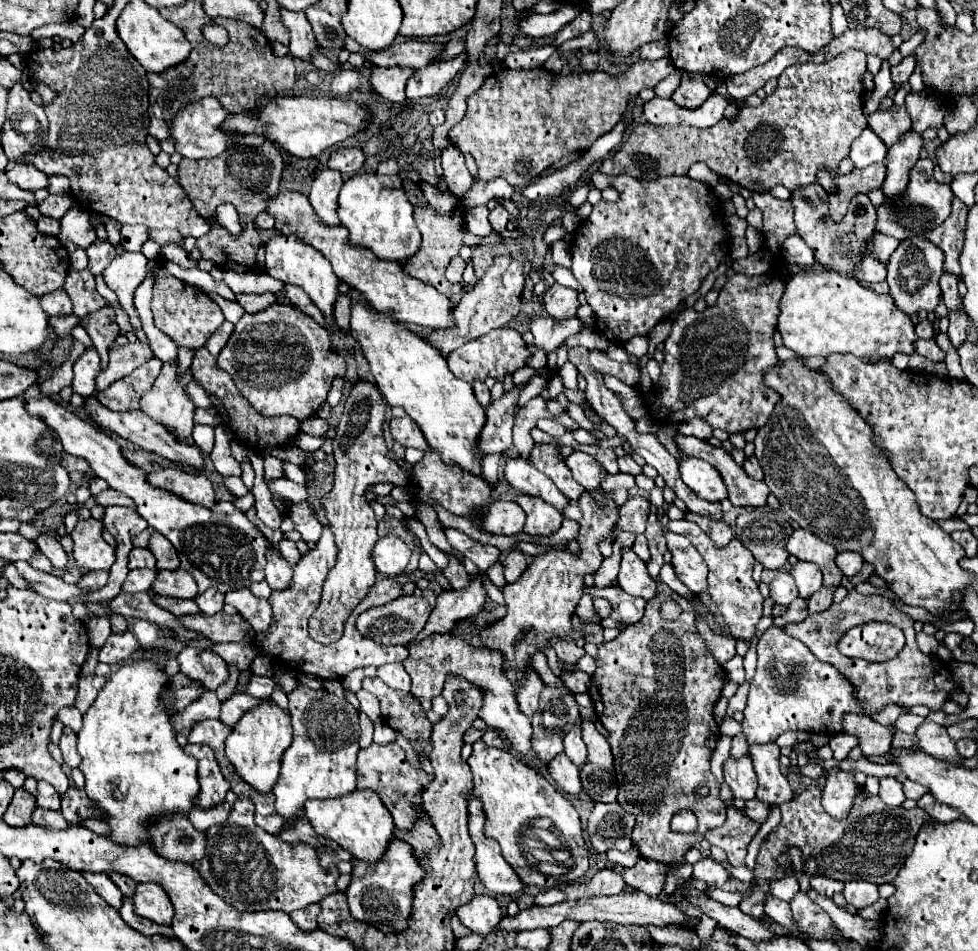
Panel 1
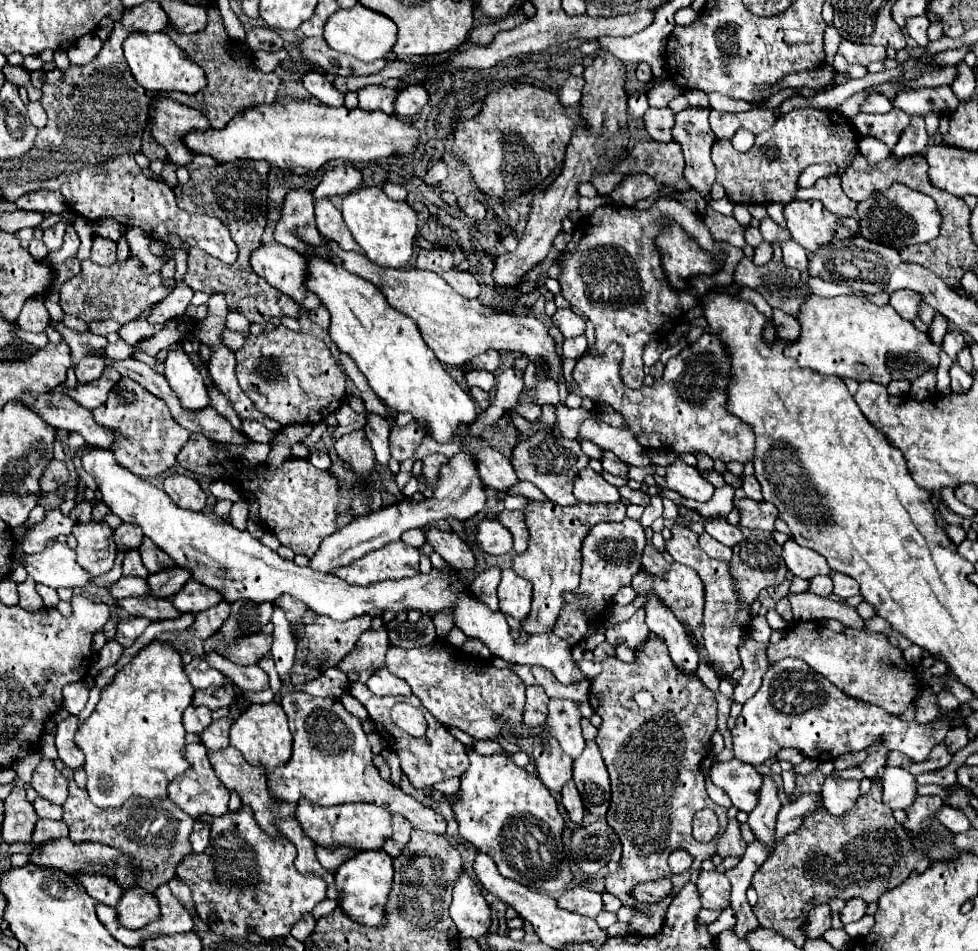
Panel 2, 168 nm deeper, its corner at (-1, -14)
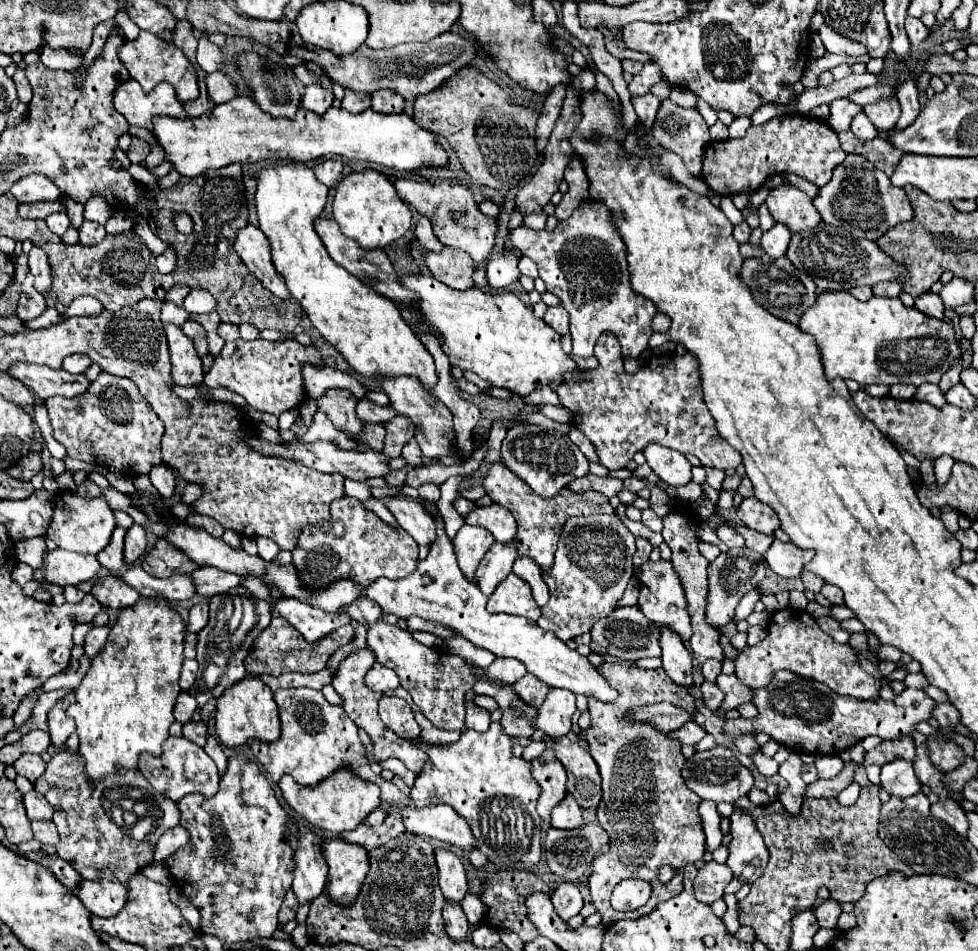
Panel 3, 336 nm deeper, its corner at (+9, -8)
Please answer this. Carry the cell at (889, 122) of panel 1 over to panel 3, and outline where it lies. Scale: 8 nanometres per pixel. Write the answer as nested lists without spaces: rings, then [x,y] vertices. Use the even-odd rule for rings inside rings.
[[[896,98],[880,100],[876,104],[864,106],[864,114],[870,118],[870,122],[876,126],[878,132],[892,130],[892,126],[896,126],[900,118],[900,104]]]

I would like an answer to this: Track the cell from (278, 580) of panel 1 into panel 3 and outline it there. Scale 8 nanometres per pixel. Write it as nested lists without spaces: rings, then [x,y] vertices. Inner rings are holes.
[[[280,598],[274,602],[276,612],[286,618],[308,642],[316,642],[330,634],[332,630],[350,622],[348,614],[328,614],[324,610],[312,608],[296,598]]]

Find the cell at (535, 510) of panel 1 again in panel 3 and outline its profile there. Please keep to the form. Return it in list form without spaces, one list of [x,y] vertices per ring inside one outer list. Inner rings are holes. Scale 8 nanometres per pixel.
[[[500,504],[476,508],[466,516],[466,524],[484,526],[492,532],[496,542],[512,542],[516,538],[516,520],[510,510]]]

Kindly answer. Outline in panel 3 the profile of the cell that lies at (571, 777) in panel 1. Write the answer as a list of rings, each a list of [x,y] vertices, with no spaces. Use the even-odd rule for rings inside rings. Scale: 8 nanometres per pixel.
[[[570,794],[564,796],[564,802],[560,802],[552,808],[552,826],[554,828],[564,828],[564,830],[582,826],[580,806],[576,804],[576,800]]]

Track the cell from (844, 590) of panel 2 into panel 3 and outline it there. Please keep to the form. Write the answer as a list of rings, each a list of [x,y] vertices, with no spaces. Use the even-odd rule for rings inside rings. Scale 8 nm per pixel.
[[[824,584],[822,586],[822,596],[826,600],[830,600],[832,604],[842,604],[842,590],[838,586],[832,586],[832,584]]]

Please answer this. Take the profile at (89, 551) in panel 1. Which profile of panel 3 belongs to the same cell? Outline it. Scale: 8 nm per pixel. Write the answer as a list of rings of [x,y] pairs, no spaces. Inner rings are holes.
[[[66,492],[66,494],[54,498],[54,518],[52,518],[52,524],[50,524],[50,530],[46,536],[62,550],[98,556],[100,550],[104,550],[104,546],[108,546],[114,526],[116,526],[114,514],[108,508],[108,504],[104,502],[104,498],[86,500],[74,492]]]

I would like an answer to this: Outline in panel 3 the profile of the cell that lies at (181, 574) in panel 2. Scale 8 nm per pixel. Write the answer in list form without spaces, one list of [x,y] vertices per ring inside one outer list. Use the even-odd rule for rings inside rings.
[[[158,540],[156,546],[144,554],[142,568],[156,578],[170,578],[172,574],[192,574],[198,564],[192,562],[186,554],[176,550],[166,540]]]

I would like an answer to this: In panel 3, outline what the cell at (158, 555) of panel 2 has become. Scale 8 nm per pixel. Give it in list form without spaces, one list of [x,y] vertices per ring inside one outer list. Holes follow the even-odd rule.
[[[132,524],[126,532],[126,544],[124,544],[124,560],[128,566],[138,562],[146,552],[146,536],[144,528],[140,524]]]

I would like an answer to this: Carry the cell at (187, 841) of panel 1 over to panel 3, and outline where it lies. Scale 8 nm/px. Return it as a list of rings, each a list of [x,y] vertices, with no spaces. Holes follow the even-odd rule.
[[[60,750],[52,756],[34,788],[44,794],[54,808],[54,822],[60,832],[56,846],[58,856],[70,862],[82,878],[100,878],[104,870],[110,870],[120,882],[128,882],[128,878],[154,862],[152,854],[158,838],[168,828],[180,824],[178,804],[158,794],[138,770],[130,770],[124,776],[108,776],[100,782],[88,782],[88,778],[84,778],[84,760],[80,760],[80,754],[68,754],[68,750]],[[116,788],[130,788],[126,790],[126,798],[132,800],[132,804],[122,806],[122,802],[116,802]],[[138,824],[146,824],[148,830],[134,836]]]

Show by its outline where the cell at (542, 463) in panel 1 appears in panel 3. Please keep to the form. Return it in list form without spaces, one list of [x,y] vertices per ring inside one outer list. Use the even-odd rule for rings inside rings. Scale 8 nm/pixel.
[[[524,422],[508,430],[502,442],[502,462],[542,498],[552,498],[560,494],[560,490],[568,486],[574,478],[588,474],[586,456],[566,434],[560,434],[556,430],[542,430],[536,424]]]

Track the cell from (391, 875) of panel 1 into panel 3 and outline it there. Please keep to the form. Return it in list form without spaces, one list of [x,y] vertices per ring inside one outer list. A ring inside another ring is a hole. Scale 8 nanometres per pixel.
[[[332,838],[324,840],[324,858],[328,864],[326,894],[340,906],[352,906],[370,870],[368,852],[362,846]]]

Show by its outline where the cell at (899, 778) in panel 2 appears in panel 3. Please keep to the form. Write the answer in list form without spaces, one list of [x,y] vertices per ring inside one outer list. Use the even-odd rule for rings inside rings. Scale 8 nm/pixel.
[[[898,758],[898,760],[892,760],[882,766],[880,788],[886,790],[890,796],[906,798],[906,796],[920,792],[922,784],[918,782],[918,778],[914,774],[912,762],[904,762],[902,758]]]

